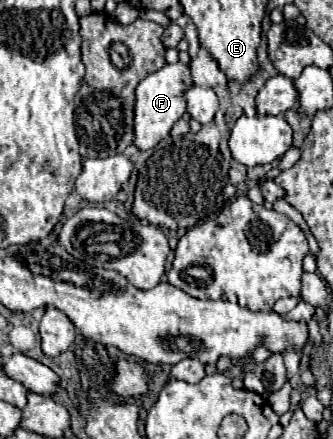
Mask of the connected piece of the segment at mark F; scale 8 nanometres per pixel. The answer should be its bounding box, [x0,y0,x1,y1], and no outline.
[134,63,192,151]

